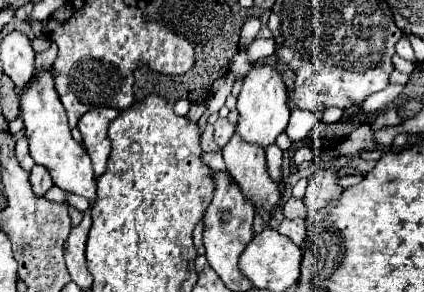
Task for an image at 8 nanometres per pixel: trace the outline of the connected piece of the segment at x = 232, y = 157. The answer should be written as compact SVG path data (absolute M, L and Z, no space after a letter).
M233 135L221 153L227 171L237 181L243 197L251 201L255 209L263 209L271 215L281 201L281 189L267 171L265 149L253 147L253 143L241 143L241 139Z

